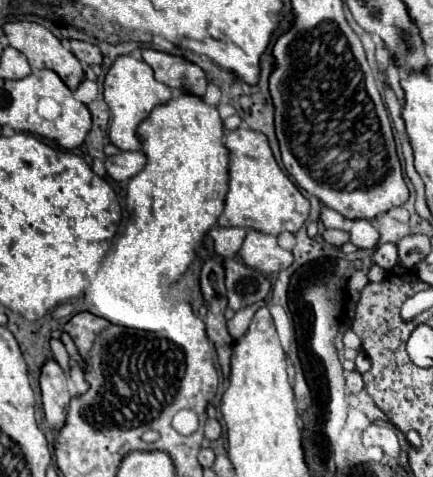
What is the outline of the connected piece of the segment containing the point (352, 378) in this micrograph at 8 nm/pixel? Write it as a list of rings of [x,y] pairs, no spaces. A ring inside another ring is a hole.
[[[350,372],[348,376],[346,376],[346,384],[348,384],[348,388],[354,392],[354,394],[358,394],[362,388],[364,388],[364,380],[362,380],[362,374],[360,372]]]

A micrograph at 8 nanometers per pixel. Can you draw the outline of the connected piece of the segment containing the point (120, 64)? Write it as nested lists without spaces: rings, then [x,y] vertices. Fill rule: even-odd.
[[[118,56],[110,66],[104,80],[104,102],[112,112],[110,122],[110,142],[120,150],[140,150],[140,142],[136,140],[136,126],[142,122],[156,104],[168,102],[172,98],[172,90],[154,78],[152,68],[144,60],[136,60],[134,56]]]

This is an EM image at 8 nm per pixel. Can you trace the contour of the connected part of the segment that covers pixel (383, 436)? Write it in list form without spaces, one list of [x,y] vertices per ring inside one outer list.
[[[370,424],[362,432],[362,442],[364,442],[364,446],[380,446],[392,458],[396,458],[400,452],[400,438],[396,436],[394,430],[384,428],[384,426]]]

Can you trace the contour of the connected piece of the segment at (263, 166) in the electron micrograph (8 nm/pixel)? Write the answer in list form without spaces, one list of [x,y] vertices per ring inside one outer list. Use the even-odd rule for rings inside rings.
[[[236,128],[226,134],[226,146],[230,150],[230,188],[218,226],[242,226],[274,236],[284,230],[298,232],[308,218],[310,202],[276,164],[268,138],[250,128]]]

